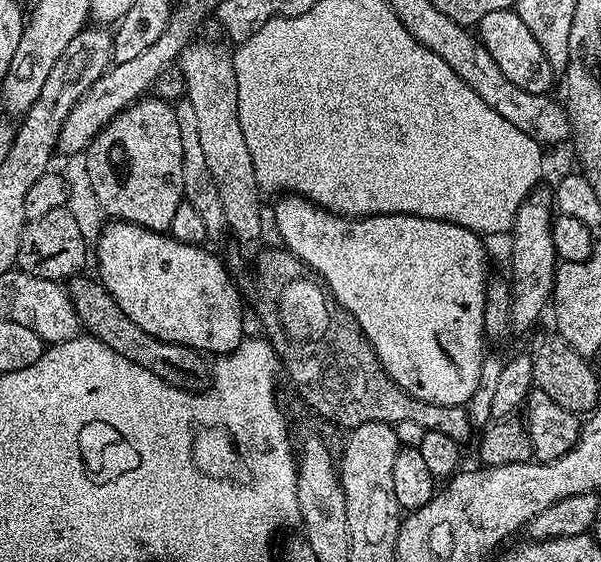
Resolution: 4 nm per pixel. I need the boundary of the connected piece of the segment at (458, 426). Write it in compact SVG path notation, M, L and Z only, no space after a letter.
M283 247L277 249L265 249L257 257L257 266L253 269L253 309L257 312L257 317L261 320L261 325L265 328L264 336L267 338L270 345L273 346L274 354L279 362L280 368L287 376L293 380L293 385L297 388L297 393L322 417L325 421L330 421L333 425L342 425L345 431L359 427L363 423L388 423L391 426L396 426L399 423L410 422L419 423L419 427L423 427L426 433L438 433L439 435L447 435L451 440L458 443L464 443L469 437L469 429L471 430L471 422L469 419L469 411L465 405L440 405L439 403L427 403L415 399L407 391L399 388L395 382L387 375L387 371L381 366L381 361L377 357L377 352L371 347L371 343L363 335L363 331L359 327L359 323L346 310L344 305L341 305L333 298L332 293L325 288L324 284L319 280L316 273L308 270L302 265L294 253L290 253Z

